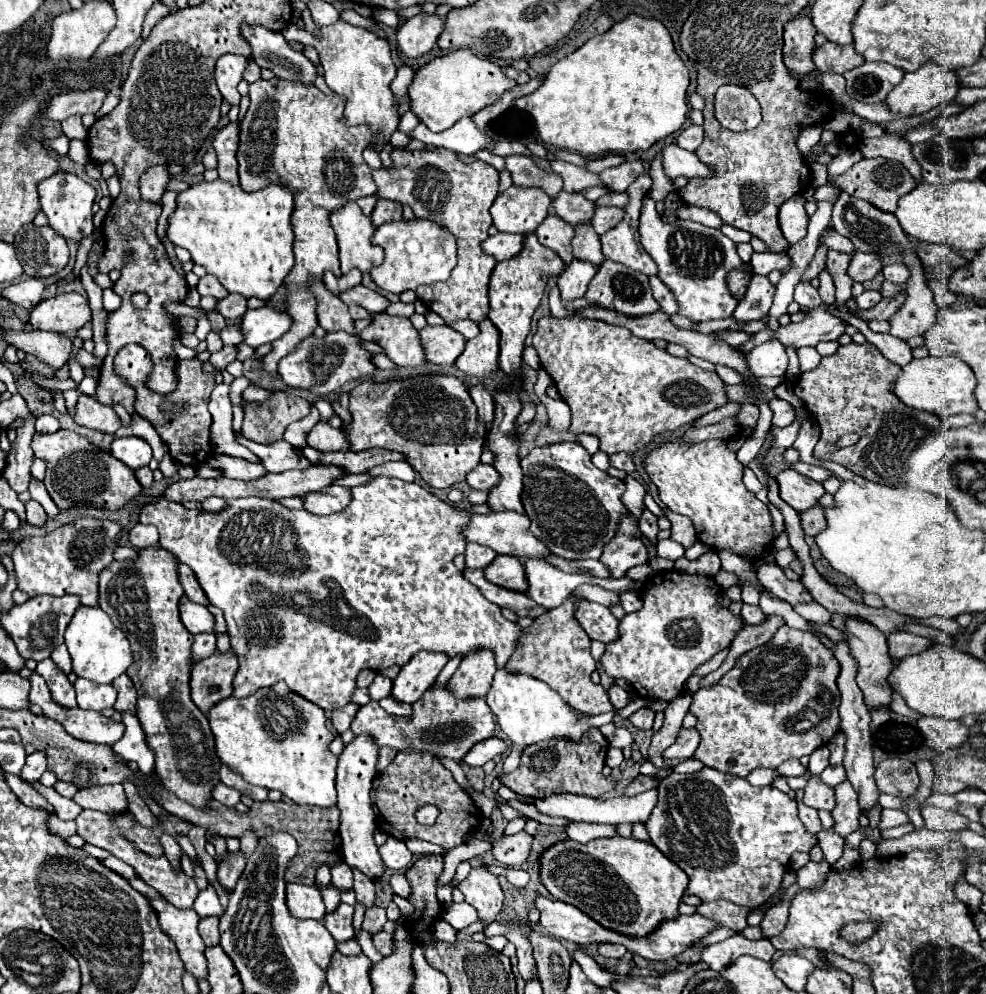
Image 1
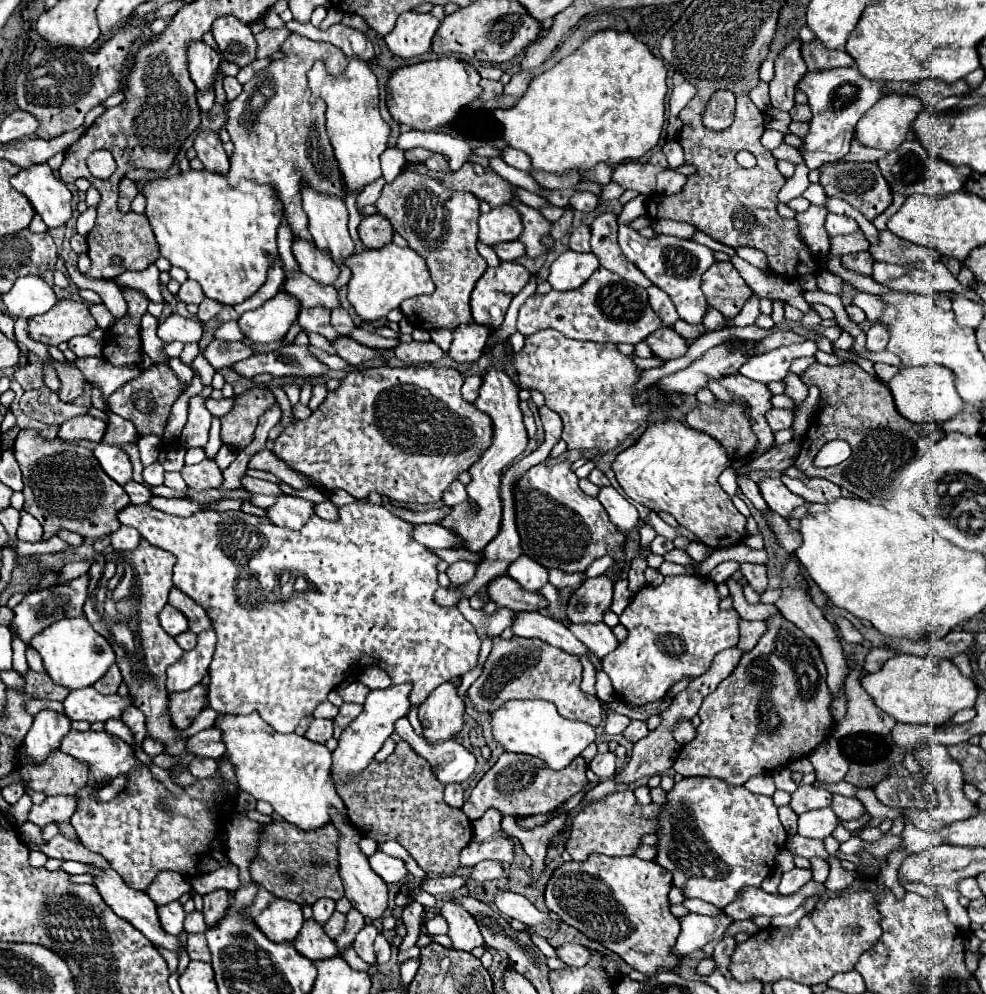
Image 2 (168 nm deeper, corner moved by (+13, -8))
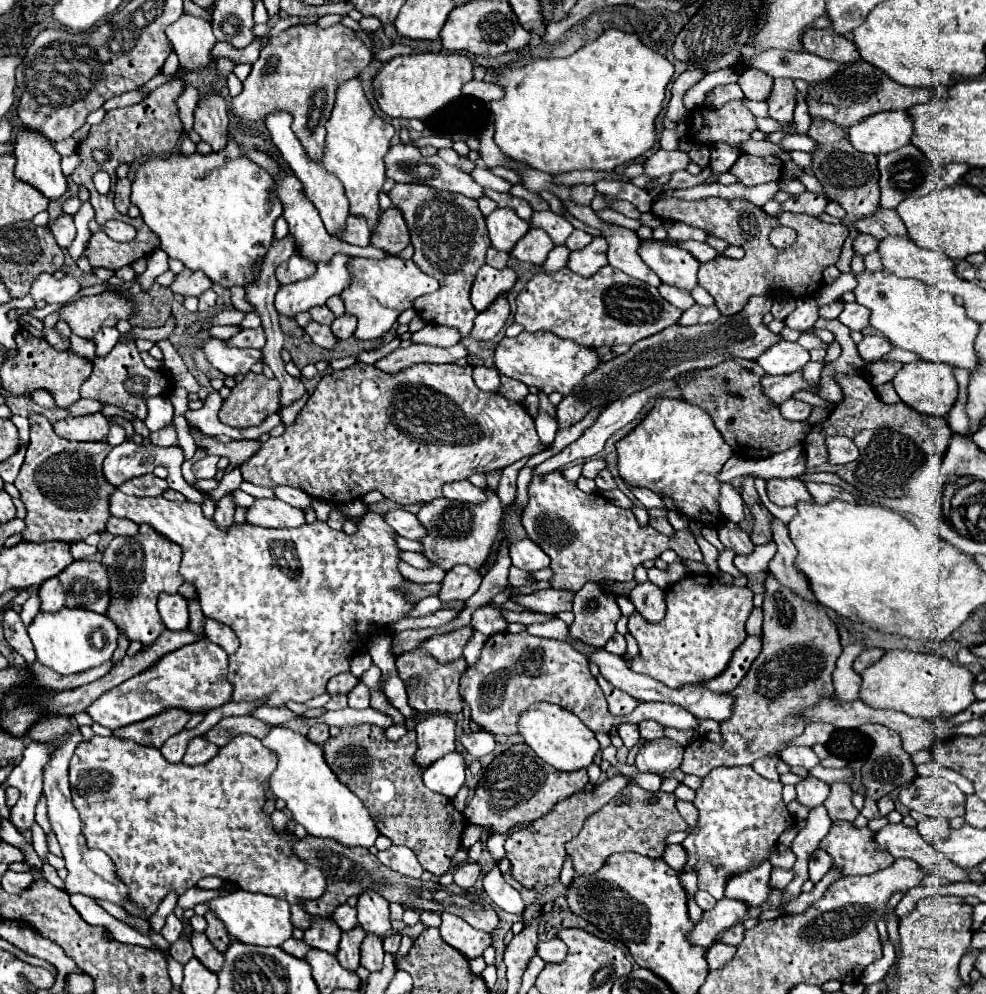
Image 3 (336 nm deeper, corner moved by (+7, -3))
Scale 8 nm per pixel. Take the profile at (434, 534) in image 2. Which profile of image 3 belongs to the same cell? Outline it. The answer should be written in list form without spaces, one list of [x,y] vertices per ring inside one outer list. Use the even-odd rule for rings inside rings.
[[[396,509],[396,511],[388,511],[384,513],[384,517],[388,519],[388,525],[402,537],[406,539],[420,539],[426,535],[424,527],[418,523],[414,513],[408,513],[404,509]]]

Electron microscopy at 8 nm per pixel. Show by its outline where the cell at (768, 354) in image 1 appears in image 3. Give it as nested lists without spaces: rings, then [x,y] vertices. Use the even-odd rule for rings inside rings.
[[[780,341],[772,345],[768,351],[764,351],[756,363],[768,373],[768,375],[784,375],[792,371],[800,371],[810,361],[808,351],[798,343]]]

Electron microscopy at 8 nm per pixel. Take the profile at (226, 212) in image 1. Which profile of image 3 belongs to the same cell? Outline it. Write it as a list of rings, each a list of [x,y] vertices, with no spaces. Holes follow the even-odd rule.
[[[229,141],[224,149],[220,151],[212,151],[208,155],[202,155],[202,153],[192,153],[192,155],[182,155],[182,153],[176,153],[176,155],[170,155],[170,157],[154,157],[154,159],[148,159],[138,171],[136,171],[136,177],[132,181],[132,195],[130,195],[130,201],[132,205],[136,205],[140,209],[140,215],[144,219],[144,223],[158,235],[160,239],[160,249],[168,253],[168,257],[174,257],[178,261],[184,263],[184,267],[192,269],[192,271],[204,271],[208,275],[210,281],[216,281],[220,283],[222,287],[230,289],[234,285],[248,285],[250,283],[250,271],[252,271],[252,263],[266,255],[272,241],[274,241],[274,221],[282,215],[282,203],[272,197],[270,193],[270,185],[272,185],[272,177],[268,175],[268,171],[264,171],[262,167],[258,167],[256,163],[252,163],[248,157],[244,156],[234,141]]]

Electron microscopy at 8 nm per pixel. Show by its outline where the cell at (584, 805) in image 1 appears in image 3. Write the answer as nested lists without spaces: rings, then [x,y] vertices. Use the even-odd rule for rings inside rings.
[[[634,767],[630,769],[632,773],[632,781],[636,781],[642,789],[646,791],[658,791],[660,789],[660,783],[662,783],[662,777],[656,775],[656,773],[642,773],[642,771],[636,771]]]

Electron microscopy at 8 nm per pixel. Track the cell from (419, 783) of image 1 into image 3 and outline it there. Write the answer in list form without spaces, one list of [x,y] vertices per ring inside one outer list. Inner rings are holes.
[[[376,725],[342,727],[336,737],[330,737],[322,745],[328,767],[334,771],[340,783],[362,799],[376,819],[380,835],[388,837],[392,845],[410,847],[424,871],[440,877],[452,869],[450,859],[460,849],[466,821],[464,815],[452,807],[448,797],[430,791],[422,783],[422,773],[412,763],[416,749],[418,745],[414,731],[408,731],[398,741],[390,741],[384,735],[384,729]],[[380,781],[386,785],[390,783],[392,791],[384,793],[384,785],[380,789]]]

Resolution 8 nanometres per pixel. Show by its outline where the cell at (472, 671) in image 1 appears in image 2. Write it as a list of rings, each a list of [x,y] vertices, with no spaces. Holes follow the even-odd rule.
[[[440,684],[430,696],[420,704],[420,722],[424,726],[424,736],[436,744],[450,740],[462,728],[466,704],[458,694],[458,684]]]

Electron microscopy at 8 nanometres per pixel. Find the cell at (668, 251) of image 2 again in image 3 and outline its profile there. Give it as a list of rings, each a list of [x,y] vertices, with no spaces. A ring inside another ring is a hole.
[[[644,243],[638,249],[642,261],[662,279],[662,283],[694,289],[700,263],[688,253],[664,243]]]

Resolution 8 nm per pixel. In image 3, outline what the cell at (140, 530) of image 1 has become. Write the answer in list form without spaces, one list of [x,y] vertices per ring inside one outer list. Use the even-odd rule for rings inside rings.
[[[110,517],[106,523],[106,531],[112,535],[136,535],[138,525],[134,521],[128,521],[128,519]]]

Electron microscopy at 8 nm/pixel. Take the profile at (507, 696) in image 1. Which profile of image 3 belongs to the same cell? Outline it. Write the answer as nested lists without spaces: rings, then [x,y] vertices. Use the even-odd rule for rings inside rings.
[[[536,703],[530,709],[526,709],[518,721],[518,729],[520,735],[524,737],[524,741],[532,747],[532,751],[544,759],[546,763],[550,763],[552,767],[556,767],[558,771],[578,771],[578,769],[586,769],[598,749],[600,743],[596,741],[594,733],[570,711],[564,711],[552,703]]]

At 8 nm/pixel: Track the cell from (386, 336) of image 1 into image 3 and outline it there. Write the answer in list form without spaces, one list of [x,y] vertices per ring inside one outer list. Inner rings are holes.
[[[310,321],[304,327],[304,333],[310,335],[310,339],[312,339],[314,345],[320,345],[324,349],[332,349],[338,343],[338,339],[332,335],[332,329],[328,325],[320,325],[316,321]]]

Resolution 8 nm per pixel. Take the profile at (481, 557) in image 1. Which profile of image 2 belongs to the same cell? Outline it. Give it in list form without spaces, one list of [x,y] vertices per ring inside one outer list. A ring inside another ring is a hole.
[[[454,562],[450,568],[448,568],[448,578],[452,584],[466,584],[474,578],[474,572],[476,572],[476,564],[472,562]]]

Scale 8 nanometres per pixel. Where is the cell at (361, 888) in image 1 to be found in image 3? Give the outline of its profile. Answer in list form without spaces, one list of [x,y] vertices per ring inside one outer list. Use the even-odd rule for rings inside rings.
[[[354,927],[354,929],[342,933],[342,941],[340,941],[336,959],[344,969],[356,971],[360,967],[360,943],[364,937],[366,937],[366,933],[362,927]]]

